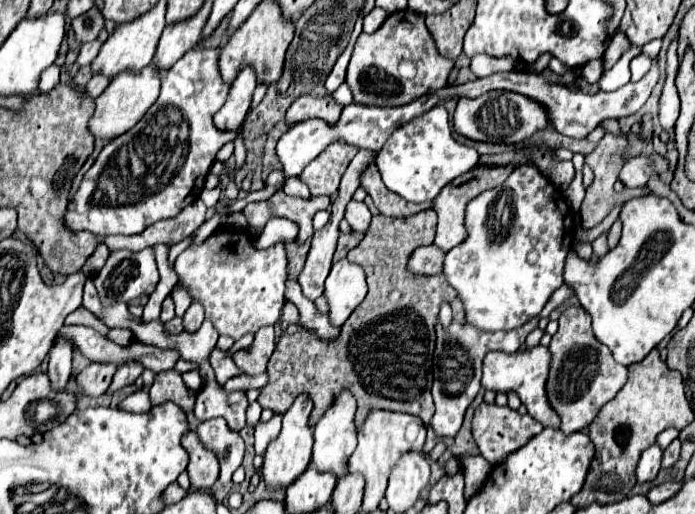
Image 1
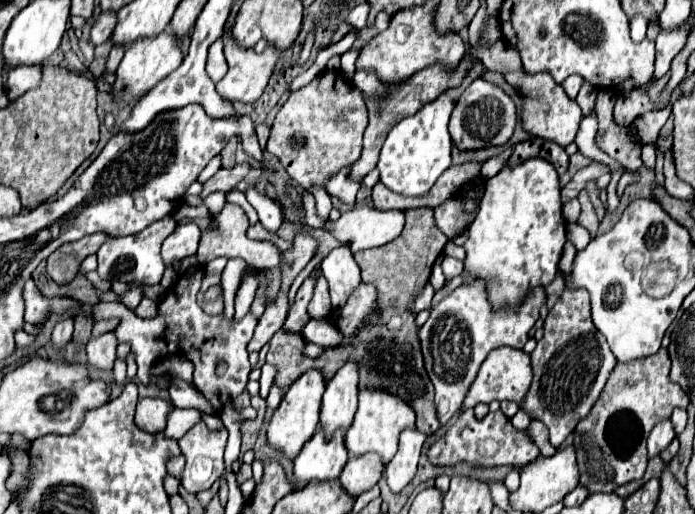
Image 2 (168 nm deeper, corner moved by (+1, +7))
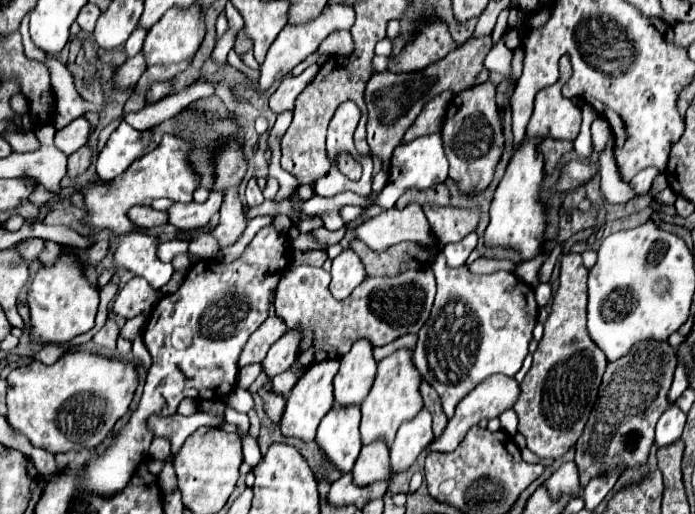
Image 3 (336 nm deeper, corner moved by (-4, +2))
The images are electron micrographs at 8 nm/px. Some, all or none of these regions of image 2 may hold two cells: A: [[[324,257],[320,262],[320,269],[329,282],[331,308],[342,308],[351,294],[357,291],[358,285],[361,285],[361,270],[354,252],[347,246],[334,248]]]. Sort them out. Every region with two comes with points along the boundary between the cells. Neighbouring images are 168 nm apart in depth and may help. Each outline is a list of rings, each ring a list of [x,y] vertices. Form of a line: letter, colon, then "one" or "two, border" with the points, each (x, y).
A: one

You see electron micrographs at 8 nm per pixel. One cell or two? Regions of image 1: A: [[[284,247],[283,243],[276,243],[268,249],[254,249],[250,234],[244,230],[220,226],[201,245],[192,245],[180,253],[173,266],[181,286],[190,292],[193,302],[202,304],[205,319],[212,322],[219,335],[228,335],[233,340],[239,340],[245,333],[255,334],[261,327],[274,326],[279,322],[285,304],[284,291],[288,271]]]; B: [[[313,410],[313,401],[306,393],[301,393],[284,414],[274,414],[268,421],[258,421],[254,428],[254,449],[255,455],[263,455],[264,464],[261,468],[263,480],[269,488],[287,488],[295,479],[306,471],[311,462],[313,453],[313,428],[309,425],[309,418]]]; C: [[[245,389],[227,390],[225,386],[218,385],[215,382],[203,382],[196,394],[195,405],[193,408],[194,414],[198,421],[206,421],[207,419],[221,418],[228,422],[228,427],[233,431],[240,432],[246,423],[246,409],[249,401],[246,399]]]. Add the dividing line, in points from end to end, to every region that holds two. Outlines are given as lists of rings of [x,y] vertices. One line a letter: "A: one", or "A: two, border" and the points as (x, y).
A: one
B: two, border (282, 414), (279, 431), (267, 444), (263, 455)
C: one

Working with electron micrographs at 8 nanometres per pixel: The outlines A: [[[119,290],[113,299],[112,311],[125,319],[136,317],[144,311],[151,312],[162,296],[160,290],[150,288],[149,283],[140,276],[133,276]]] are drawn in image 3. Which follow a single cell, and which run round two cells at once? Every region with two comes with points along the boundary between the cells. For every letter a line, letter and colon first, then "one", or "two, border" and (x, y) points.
A: one

